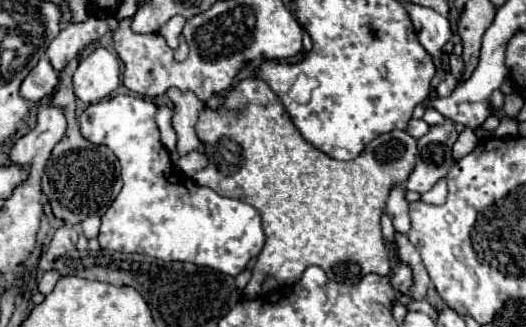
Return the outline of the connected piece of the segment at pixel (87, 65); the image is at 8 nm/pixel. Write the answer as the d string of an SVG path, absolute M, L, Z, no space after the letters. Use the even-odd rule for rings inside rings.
M96 48L90 56L82 58L74 72L74 92L84 104L96 104L112 96L120 86L118 56L106 48Z

